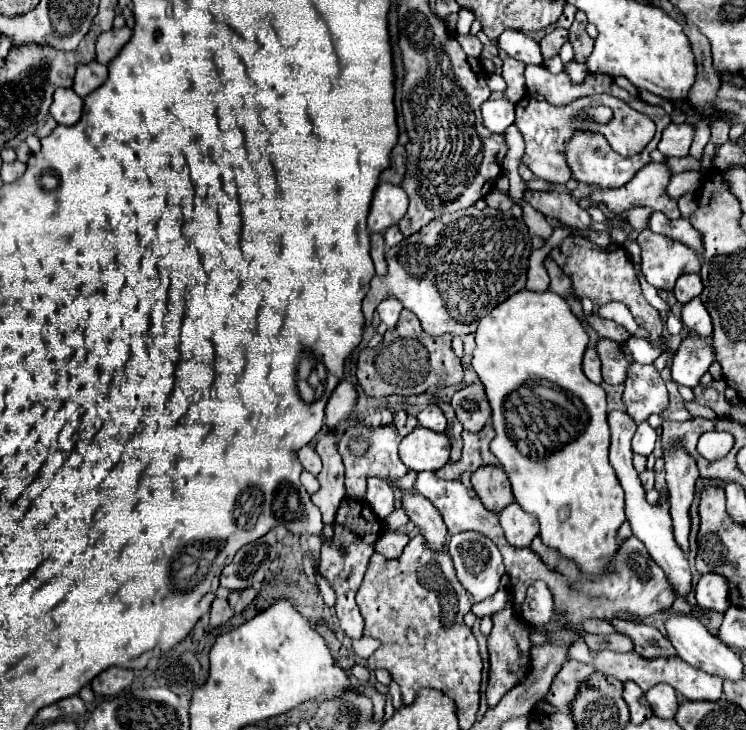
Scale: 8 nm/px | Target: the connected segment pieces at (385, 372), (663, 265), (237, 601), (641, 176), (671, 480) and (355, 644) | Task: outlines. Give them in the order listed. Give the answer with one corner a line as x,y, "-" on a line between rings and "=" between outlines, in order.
402,310
400,324
394,330
384,334
382,344
376,350
362,350
358,358
358,382
368,396
382,398
390,394
422,394
434,388
456,386
464,378
464,370
460,358
450,348
452,336
428,336
416,314
=
648,230
640,232
638,244
642,246
642,272
654,288
672,290
680,274
698,272
698,254
682,242
=
248,588
248,590
240,590
240,592
230,592
230,596
232,596
232,604
230,606
240,614
254,600
256,590
=
650,162
644,166
628,184
616,190
600,190
590,192
594,200
606,202
606,206
614,212
628,210
632,206
650,206
652,210
664,212
668,218
680,218
678,202
666,194
666,186
672,178
672,172
664,162
=
670,446
664,452
666,460
666,482
668,482
668,500
674,520
674,536
684,552
688,552
688,534
690,534
690,504
694,498
694,482
698,478
696,460
682,448
=
362,636
360,640
352,640
352,648
354,648
354,652
356,652
358,658
372,656
378,646
380,646
380,640
370,638
370,636

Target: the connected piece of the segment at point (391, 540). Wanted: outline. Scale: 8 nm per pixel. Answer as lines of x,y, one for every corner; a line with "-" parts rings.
384,532
384,536
380,536
380,540
376,542
376,552
384,554
388,560
394,560
402,554
404,546
408,544
408,536
400,534
400,532

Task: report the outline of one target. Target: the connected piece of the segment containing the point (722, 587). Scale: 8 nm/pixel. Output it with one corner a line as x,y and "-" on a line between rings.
714,572
702,574
694,592
696,592
696,600
702,608
718,610
718,612
726,612
730,608
728,580
720,574
714,574

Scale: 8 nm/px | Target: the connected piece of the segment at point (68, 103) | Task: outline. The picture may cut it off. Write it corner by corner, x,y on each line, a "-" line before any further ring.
58,88
54,92
54,102
50,106
50,114
58,124
72,126
80,120
82,116
82,98
76,96
70,88

